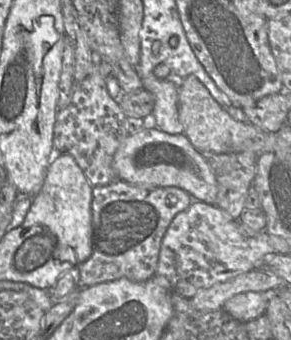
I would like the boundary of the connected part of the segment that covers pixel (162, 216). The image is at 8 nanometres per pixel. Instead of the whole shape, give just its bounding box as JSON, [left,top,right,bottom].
[76,180,194,287]

